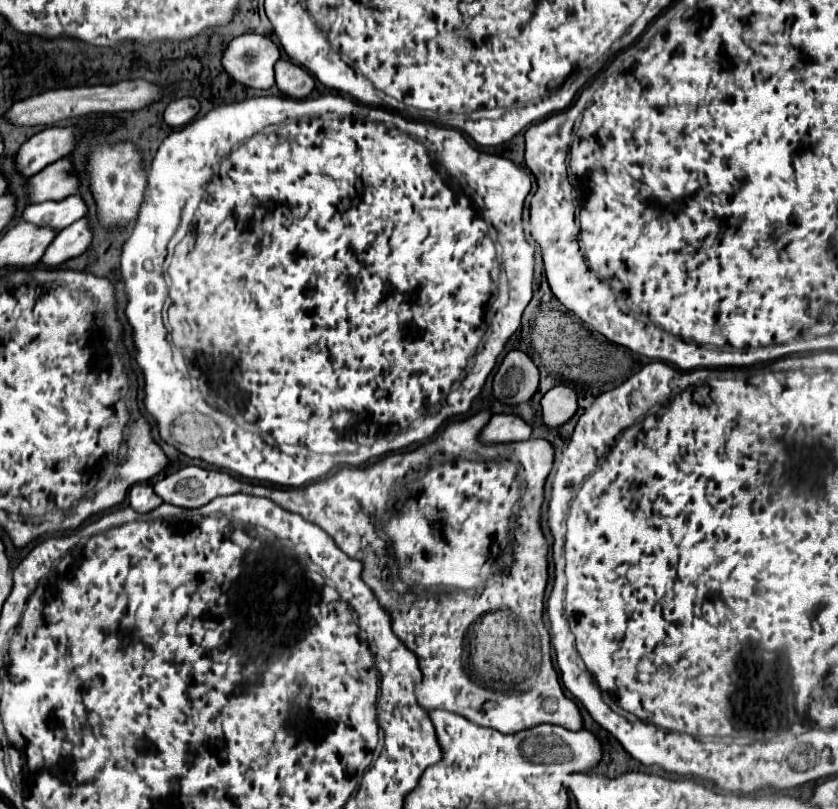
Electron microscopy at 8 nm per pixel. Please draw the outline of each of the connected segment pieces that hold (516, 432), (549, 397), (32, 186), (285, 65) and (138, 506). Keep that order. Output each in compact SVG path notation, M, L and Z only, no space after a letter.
M493 415L489 423L479 433L479 443L499 445L513 441L527 441L531 437L531 427L515 415Z
M557 385L543 395L541 409L541 421L545 427L561 427L577 411L577 393L565 385Z
M59 159L47 165L37 175L29 177L25 187L27 203L43 203L47 199L61 201L67 195L73 195L77 189L77 179L69 171L71 171L71 161Z
M277 61L275 63L275 83L281 93L303 99L313 91L313 77L303 67L291 63L291 61Z
M137 483L129 491L129 503L137 513L149 513L163 503L149 483Z

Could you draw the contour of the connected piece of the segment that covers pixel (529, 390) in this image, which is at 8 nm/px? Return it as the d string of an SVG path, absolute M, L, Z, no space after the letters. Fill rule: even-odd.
M509 351L493 377L493 397L505 405L527 403L539 385L539 371L523 351Z

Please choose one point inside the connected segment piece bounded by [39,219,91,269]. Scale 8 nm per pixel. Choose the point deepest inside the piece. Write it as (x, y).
(71, 242)

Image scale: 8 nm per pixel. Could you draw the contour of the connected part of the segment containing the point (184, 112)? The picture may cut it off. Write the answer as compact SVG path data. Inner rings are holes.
M195 97L173 99L165 109L165 123L171 127L187 125L199 113L199 101Z

